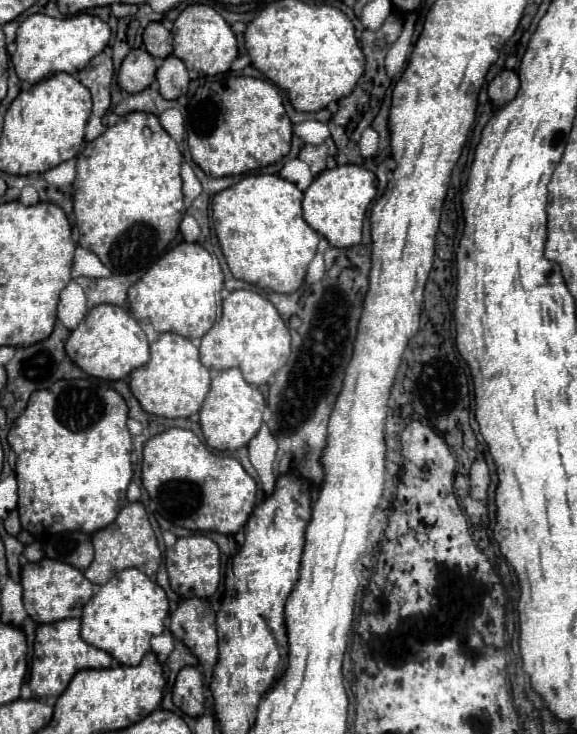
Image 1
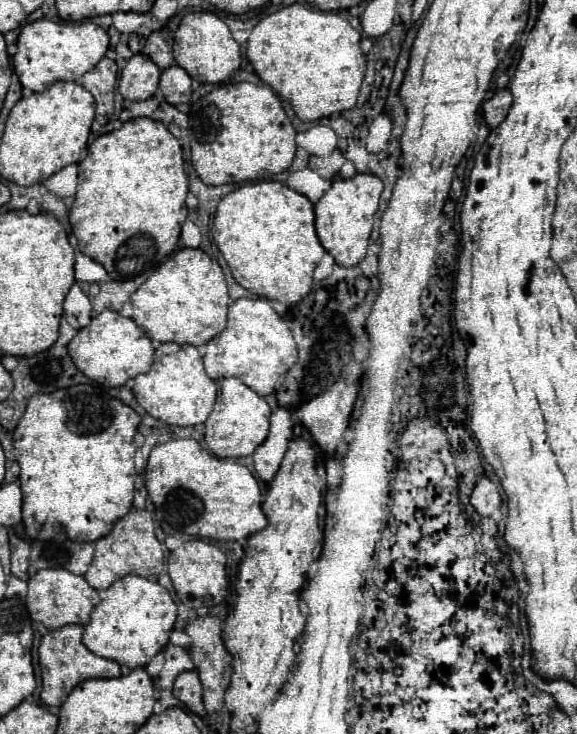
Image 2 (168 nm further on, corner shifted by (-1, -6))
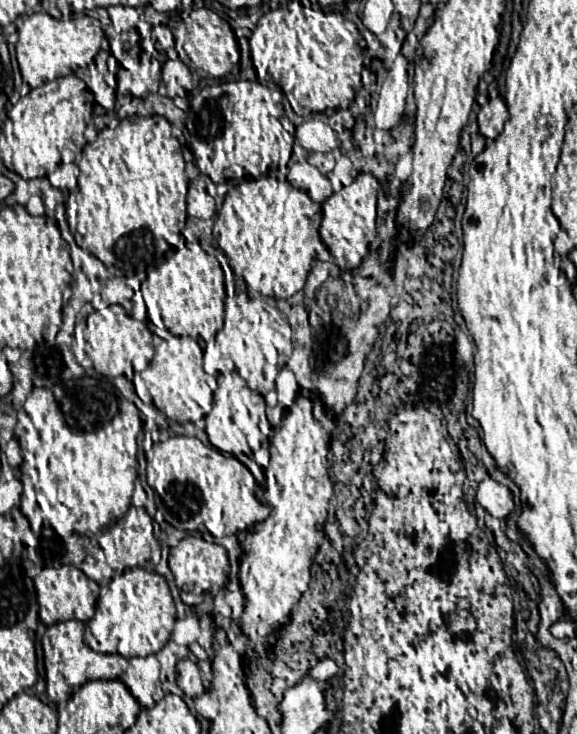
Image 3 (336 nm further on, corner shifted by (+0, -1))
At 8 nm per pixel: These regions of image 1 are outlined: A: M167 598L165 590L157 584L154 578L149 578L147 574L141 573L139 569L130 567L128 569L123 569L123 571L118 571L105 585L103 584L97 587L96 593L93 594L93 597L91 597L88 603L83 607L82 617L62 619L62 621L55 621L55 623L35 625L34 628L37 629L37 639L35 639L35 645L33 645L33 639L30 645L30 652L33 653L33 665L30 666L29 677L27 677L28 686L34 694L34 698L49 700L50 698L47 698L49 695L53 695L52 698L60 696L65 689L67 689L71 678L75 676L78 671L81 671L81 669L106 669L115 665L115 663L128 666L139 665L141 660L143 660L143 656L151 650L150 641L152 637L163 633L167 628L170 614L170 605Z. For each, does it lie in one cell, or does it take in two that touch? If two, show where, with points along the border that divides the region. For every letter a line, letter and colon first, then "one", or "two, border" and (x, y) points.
A: two, border (80, 618), (80, 635), (90, 644), (104, 650), (115, 662)

